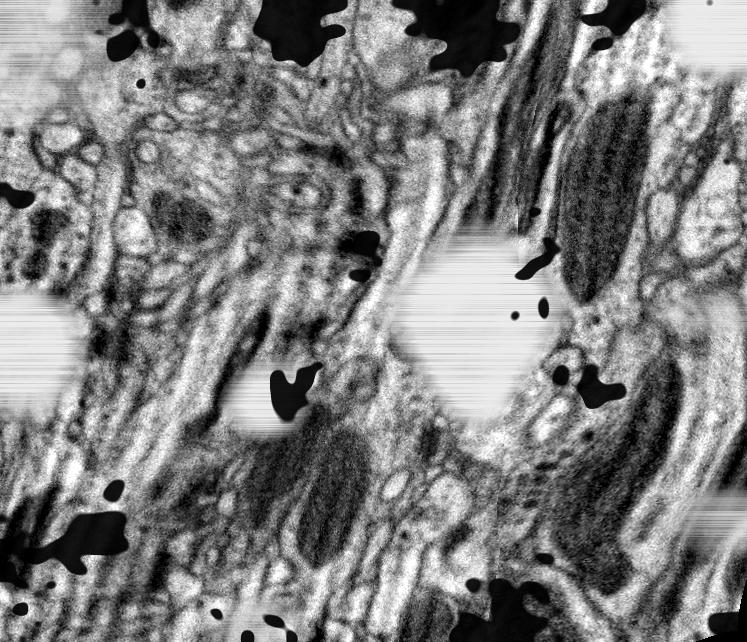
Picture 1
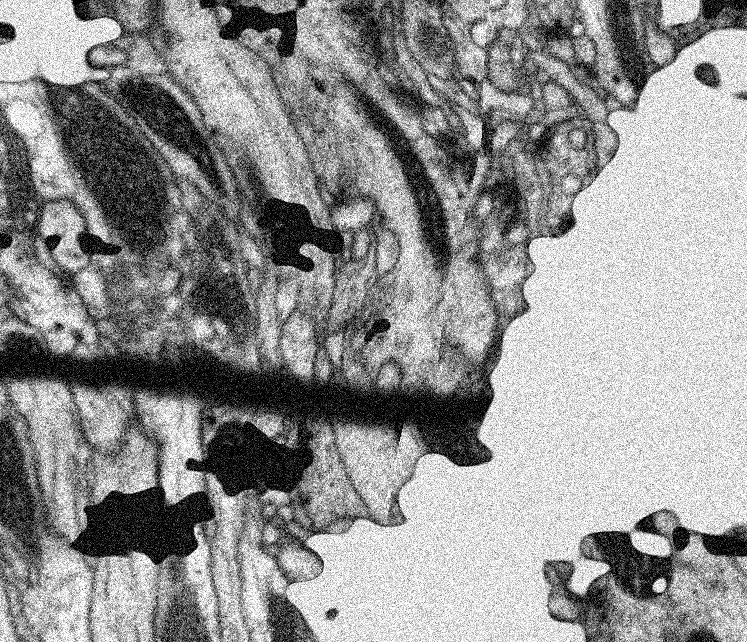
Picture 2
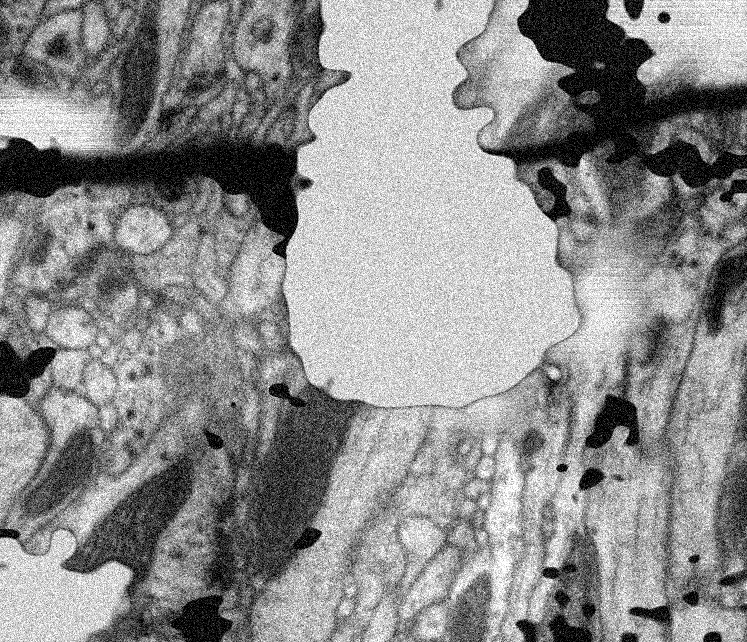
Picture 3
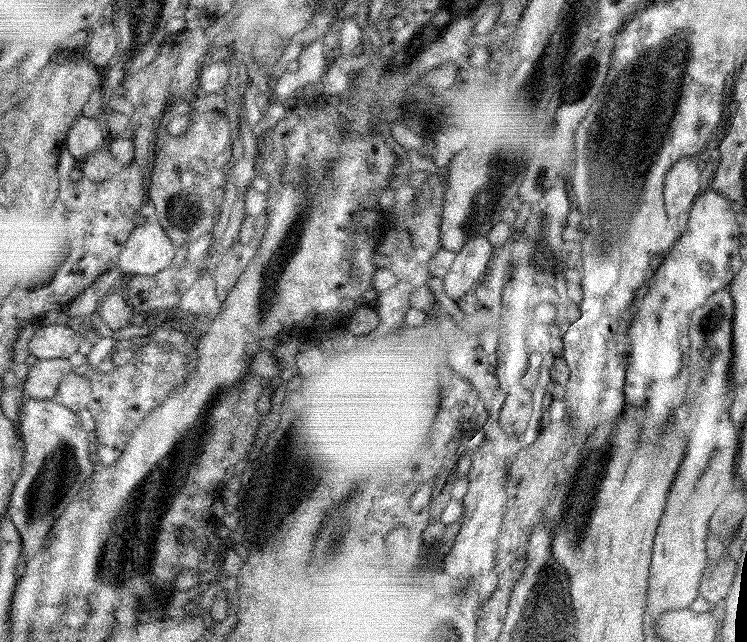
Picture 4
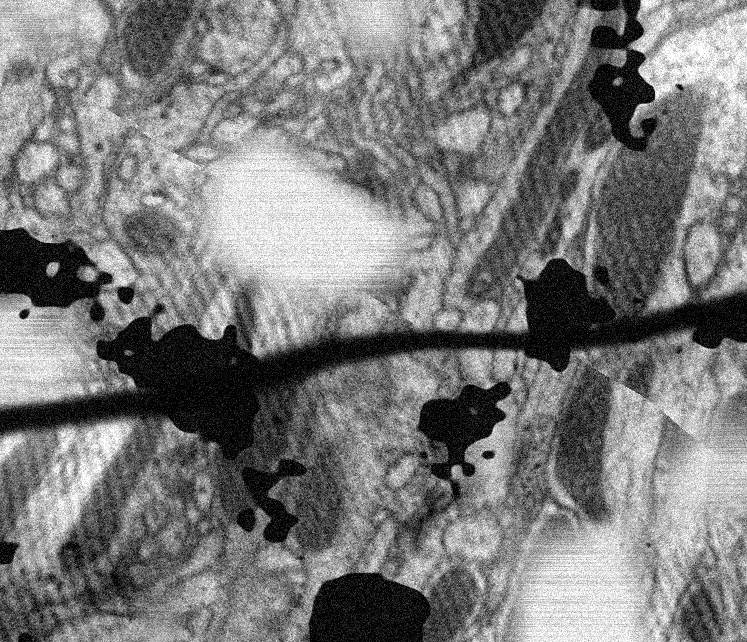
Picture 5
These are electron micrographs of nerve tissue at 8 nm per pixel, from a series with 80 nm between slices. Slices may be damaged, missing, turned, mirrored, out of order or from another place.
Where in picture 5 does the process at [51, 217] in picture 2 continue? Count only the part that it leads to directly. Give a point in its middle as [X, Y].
[703, 248]

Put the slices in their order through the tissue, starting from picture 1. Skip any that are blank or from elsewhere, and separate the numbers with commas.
1, 5, 4, 3, 2

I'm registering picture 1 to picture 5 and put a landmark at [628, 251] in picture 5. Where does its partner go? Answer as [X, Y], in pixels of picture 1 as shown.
[598, 214]

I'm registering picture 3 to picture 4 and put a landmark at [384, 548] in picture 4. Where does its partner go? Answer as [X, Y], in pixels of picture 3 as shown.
[404, 544]

